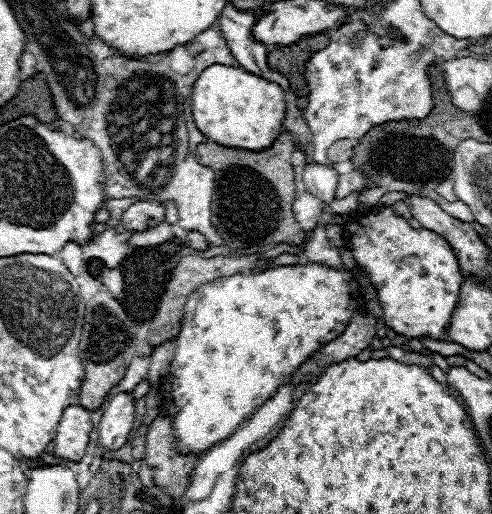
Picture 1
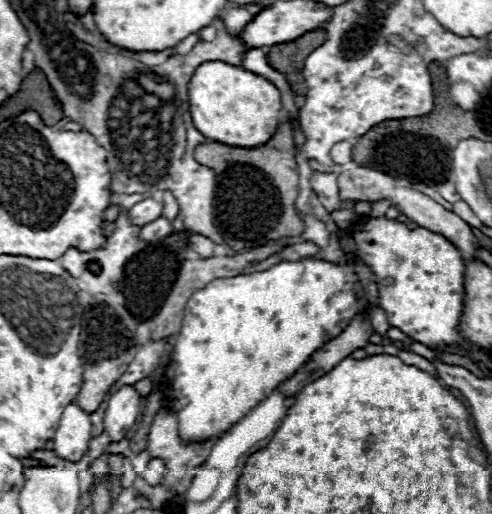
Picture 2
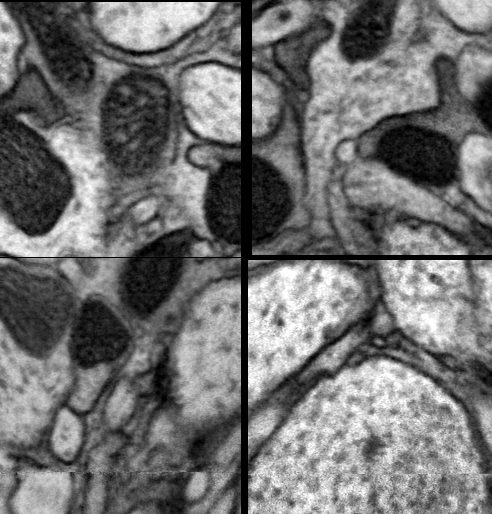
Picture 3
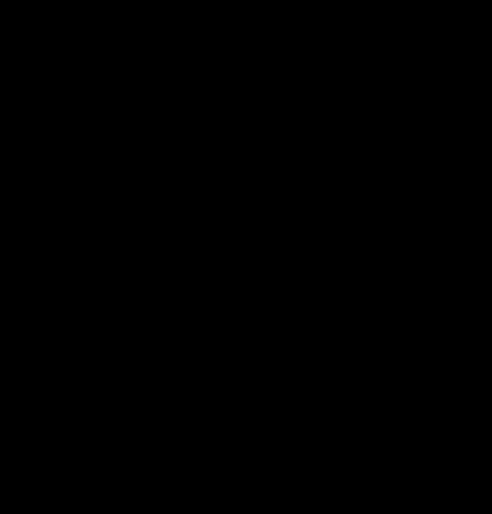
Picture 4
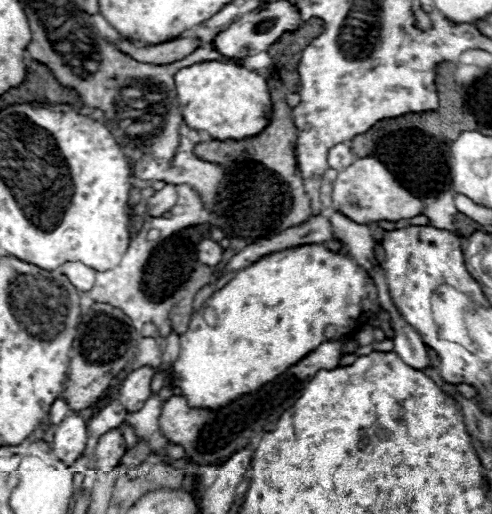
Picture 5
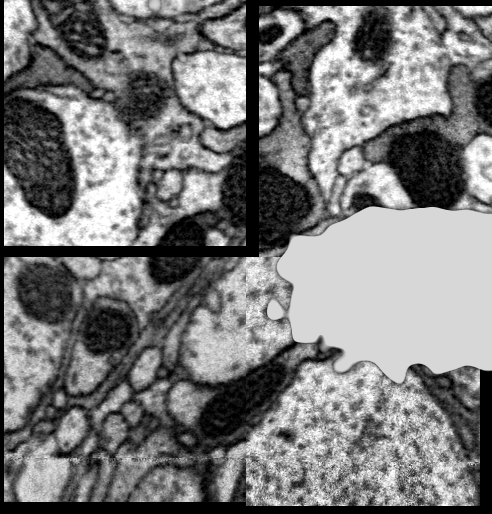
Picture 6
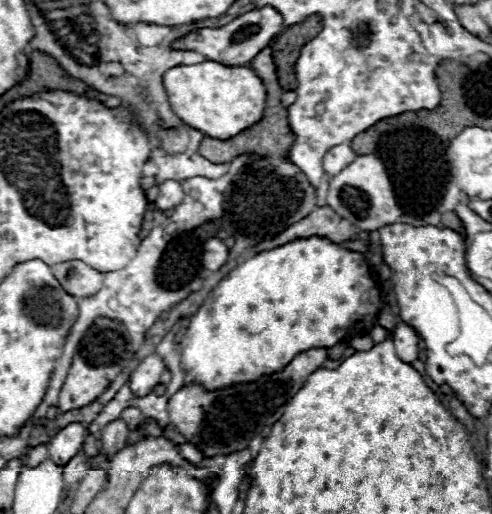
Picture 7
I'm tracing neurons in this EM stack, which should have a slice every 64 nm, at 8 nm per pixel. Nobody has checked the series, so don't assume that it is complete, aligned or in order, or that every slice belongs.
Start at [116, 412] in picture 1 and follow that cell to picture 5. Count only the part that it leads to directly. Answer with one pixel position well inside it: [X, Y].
[137, 386]

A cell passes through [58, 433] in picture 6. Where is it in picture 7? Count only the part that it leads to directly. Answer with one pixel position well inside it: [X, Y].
[65, 446]

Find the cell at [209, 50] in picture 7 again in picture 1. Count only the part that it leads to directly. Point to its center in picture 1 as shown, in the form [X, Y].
[300, 17]

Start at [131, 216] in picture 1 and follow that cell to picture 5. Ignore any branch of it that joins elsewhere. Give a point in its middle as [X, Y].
[163, 201]

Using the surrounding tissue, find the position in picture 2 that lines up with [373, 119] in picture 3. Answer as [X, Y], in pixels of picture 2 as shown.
[368, 122]

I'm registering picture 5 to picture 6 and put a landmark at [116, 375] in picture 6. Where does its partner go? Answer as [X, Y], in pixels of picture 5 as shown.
[113, 388]

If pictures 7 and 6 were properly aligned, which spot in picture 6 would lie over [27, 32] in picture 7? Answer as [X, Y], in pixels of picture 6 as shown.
[31, 20]

